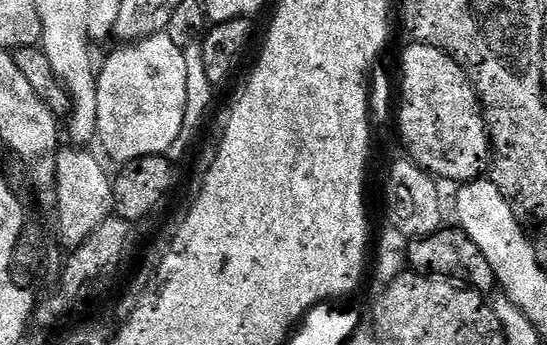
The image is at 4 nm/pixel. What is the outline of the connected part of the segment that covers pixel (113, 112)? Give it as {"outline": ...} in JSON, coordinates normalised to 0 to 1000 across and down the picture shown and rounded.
{"outline":[[[305,93],[283,96],[280,107],[263,107],[258,119],[243,119],[227,125],[218,133],[221,142],[212,142],[190,177],[190,191],[185,186],[179,200],[176,249],[179,252],[179,412],[207,455],[214,472],[238,470],[249,461],[260,461],[263,452],[289,452],[305,446],[307,429],[318,403],[325,400],[325,386],[333,380],[335,336],[340,333],[340,159],[336,145],[325,139],[318,125],[318,113],[307,107]]]}

